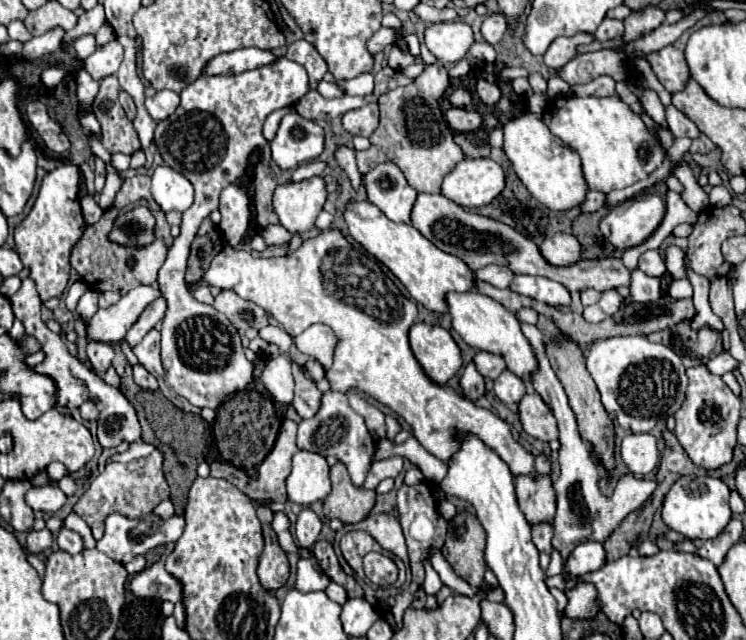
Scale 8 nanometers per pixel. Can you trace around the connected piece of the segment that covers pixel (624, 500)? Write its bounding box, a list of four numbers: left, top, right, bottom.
[522,324,656,562]

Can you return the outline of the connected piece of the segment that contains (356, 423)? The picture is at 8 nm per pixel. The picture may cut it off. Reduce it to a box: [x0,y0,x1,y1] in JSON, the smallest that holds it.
[298,392,376,486]

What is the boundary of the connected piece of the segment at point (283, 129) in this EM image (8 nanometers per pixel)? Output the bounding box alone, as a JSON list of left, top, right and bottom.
[270,112,324,170]

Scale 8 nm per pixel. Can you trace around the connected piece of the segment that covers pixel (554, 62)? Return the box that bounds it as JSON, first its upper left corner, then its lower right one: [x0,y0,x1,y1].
[544,32,594,70]

